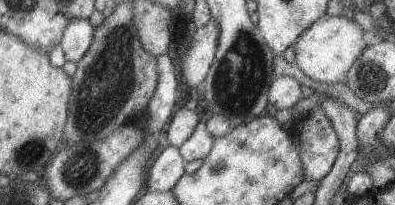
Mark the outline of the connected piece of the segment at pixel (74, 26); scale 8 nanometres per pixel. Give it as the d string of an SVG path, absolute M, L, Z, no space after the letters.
M88 19L72 20L66 26L60 42L66 61L80 62L92 44L94 32L95 28Z

